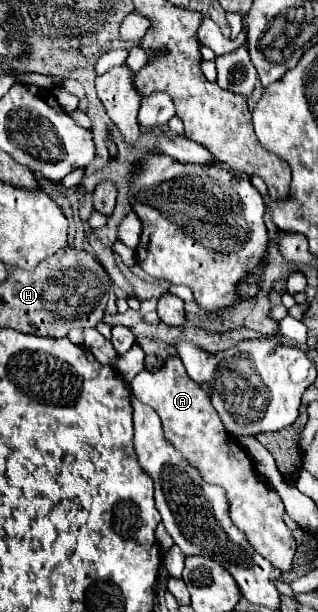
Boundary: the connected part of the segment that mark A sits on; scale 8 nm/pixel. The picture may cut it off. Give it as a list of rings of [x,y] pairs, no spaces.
[[[171,357],[165,367],[155,373],[137,373],[131,381],[131,389],[141,403],[147,403],[157,411],[163,423],[165,439],[171,441],[183,457],[193,461],[197,469],[201,469],[205,481],[227,491],[231,519],[237,527],[241,527],[241,531],[247,533],[257,553],[271,561],[277,571],[289,571],[295,555],[295,539],[283,523],[285,507],[281,497],[265,485],[263,477],[253,469],[247,453],[235,443],[233,437],[229,437],[209,397],[193,379],[189,379],[183,363],[177,357]]]

